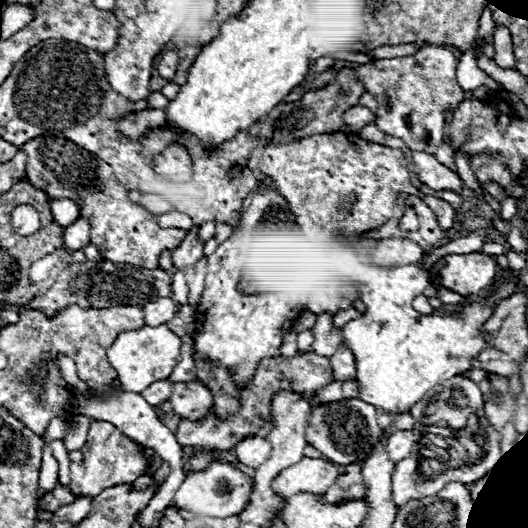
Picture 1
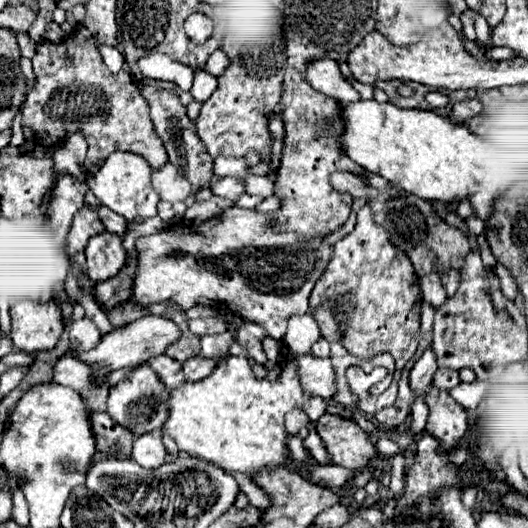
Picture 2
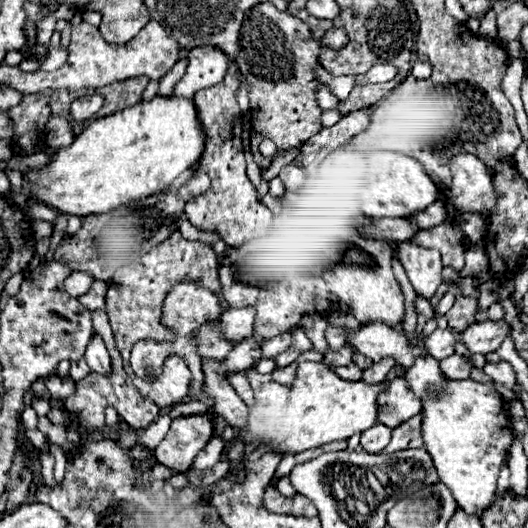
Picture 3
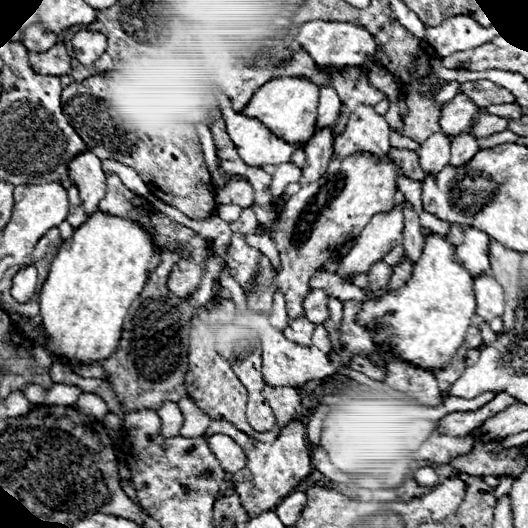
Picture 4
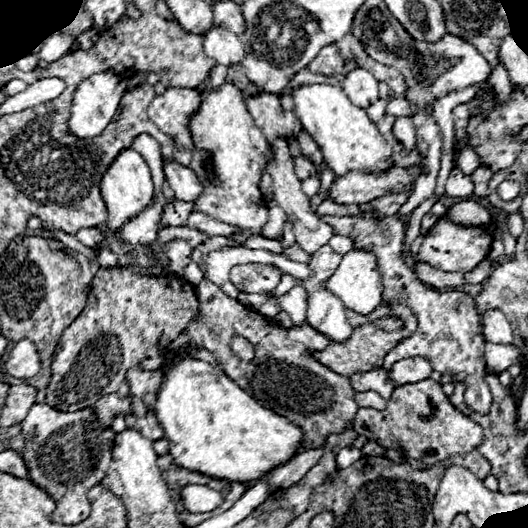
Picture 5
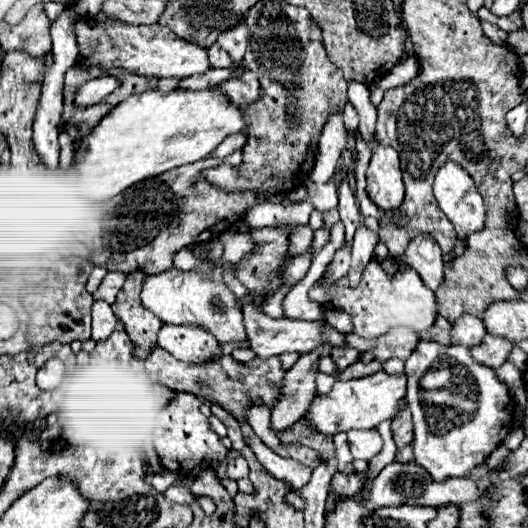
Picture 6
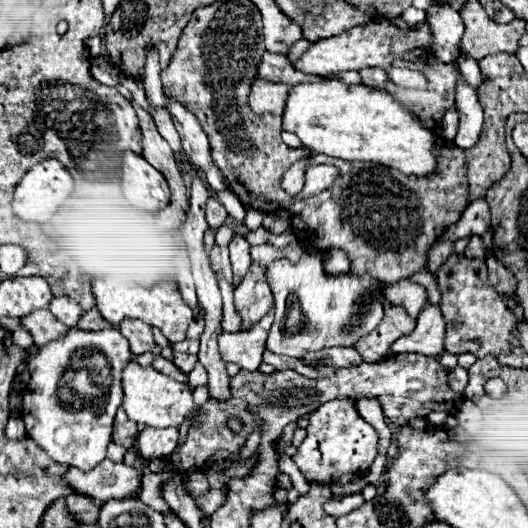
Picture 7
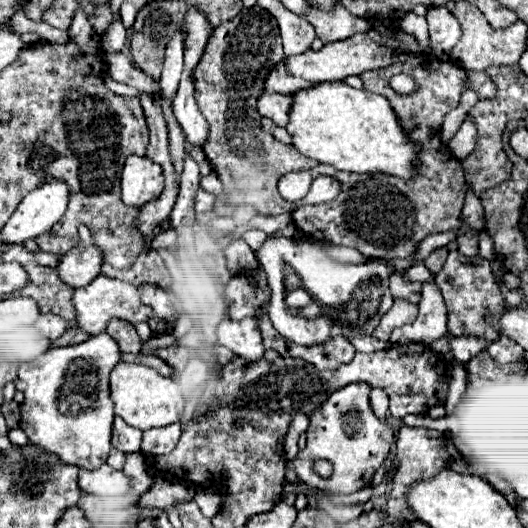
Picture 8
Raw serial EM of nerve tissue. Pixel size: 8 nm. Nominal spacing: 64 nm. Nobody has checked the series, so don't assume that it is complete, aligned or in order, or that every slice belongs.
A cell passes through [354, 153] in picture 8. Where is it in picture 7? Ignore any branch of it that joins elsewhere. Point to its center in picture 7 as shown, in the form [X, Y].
[351, 122]

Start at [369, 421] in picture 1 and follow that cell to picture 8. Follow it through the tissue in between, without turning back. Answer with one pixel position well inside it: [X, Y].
[125, 439]

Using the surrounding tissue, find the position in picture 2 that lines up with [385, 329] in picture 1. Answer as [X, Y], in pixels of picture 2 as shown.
[253, 397]

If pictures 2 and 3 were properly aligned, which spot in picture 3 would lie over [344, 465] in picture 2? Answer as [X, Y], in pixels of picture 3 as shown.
[186, 465]

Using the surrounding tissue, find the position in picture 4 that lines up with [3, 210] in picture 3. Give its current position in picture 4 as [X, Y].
[45, 423]

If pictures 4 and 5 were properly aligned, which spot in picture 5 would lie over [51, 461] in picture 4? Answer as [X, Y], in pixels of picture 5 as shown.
[380, 513]

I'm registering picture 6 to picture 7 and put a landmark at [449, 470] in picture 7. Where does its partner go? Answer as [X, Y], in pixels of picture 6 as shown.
[83, 473]

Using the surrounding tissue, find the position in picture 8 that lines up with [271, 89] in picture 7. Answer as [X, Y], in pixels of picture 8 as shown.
[284, 96]

